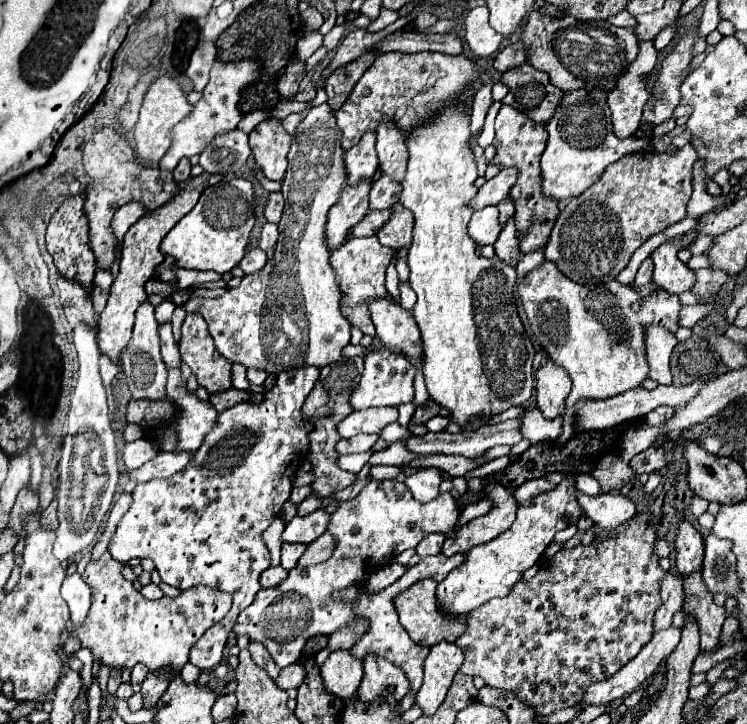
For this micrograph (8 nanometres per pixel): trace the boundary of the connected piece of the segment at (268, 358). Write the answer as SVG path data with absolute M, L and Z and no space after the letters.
M327 103L311 107L305 119L299 123L289 151L289 167L283 179L283 197L285 213L279 221L279 243L273 259L267 261L263 273L245 275L237 289L227 289L217 299L189 299L187 313L197 311L205 317L209 333L215 341L219 353L233 361L241 363L247 369L263 369L271 375L281 371L313 365L325 367L343 357L343 347L349 345L351 325L339 311L341 289L337 289L335 273L329 265L329 249L325 243L325 221L329 207L339 199L339 193L345 185L345 167L343 167L343 149L341 149L341 131L335 125L335 115Z

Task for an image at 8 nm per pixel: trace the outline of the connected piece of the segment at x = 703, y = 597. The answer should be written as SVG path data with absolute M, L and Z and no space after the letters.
M693 573L693 577L683 579L685 581L685 603L691 607L691 613L695 615L699 629L701 629L701 651L711 651L719 643L721 625L727 619L725 607L719 607L713 603L713 595L705 589L705 583L701 579L701 573Z

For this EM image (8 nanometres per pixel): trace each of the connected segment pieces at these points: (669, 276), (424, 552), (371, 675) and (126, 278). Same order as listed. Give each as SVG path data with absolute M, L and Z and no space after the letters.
M691 230L682 236L663 243L651 253L654 263L653 281L655 285L667 289L669 293L681 293L687 291L695 285L695 273L689 269L685 263L677 259L677 252L681 245L687 242L689 237L695 235L695 230Z
M431 533L425 539L421 539L421 543L417 545L417 555L419 557L427 557L427 555L437 555L441 553L441 547L445 543L447 535L445 533Z
M365 657L363 661L363 681L361 687L357 689L357 701L371 705L375 701L381 701L385 695L387 687L393 687L393 701L401 701L407 691L409 691L409 683L405 679L405 673L401 673L401 669L395 669L395 665L389 665L385 659L381 657Z
M201 173L199 177L193 177L187 181L185 189L169 203L169 205L163 205L161 209L157 209L153 215L147 213L143 215L135 225L129 227L129 231L125 233L125 239L123 239L123 257L121 257L121 271L117 275L117 279L113 281L111 285L111 291L109 291L109 301L107 301L107 307L103 309L103 313L99 315L99 325L97 325L97 343L99 343L99 351L109 357L111 361L119 363L121 361L121 355L123 351L127 349L129 345L129 339L131 339L131 333L133 333L133 321L135 321L135 311L141 303L147 301L147 293L145 293L145 283L151 279L155 267L163 261L163 253L159 249L163 237L177 225L177 221L187 215L195 203L199 201L201 193L205 187L209 185L215 185L219 183L223 177L221 175L211 175L211 173Z

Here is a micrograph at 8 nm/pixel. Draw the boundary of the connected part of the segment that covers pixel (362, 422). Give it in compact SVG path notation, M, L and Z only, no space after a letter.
M373 407L353 411L339 423L339 435L343 439L349 439L359 433L379 433L387 423L397 421L397 417L399 417L397 407Z

